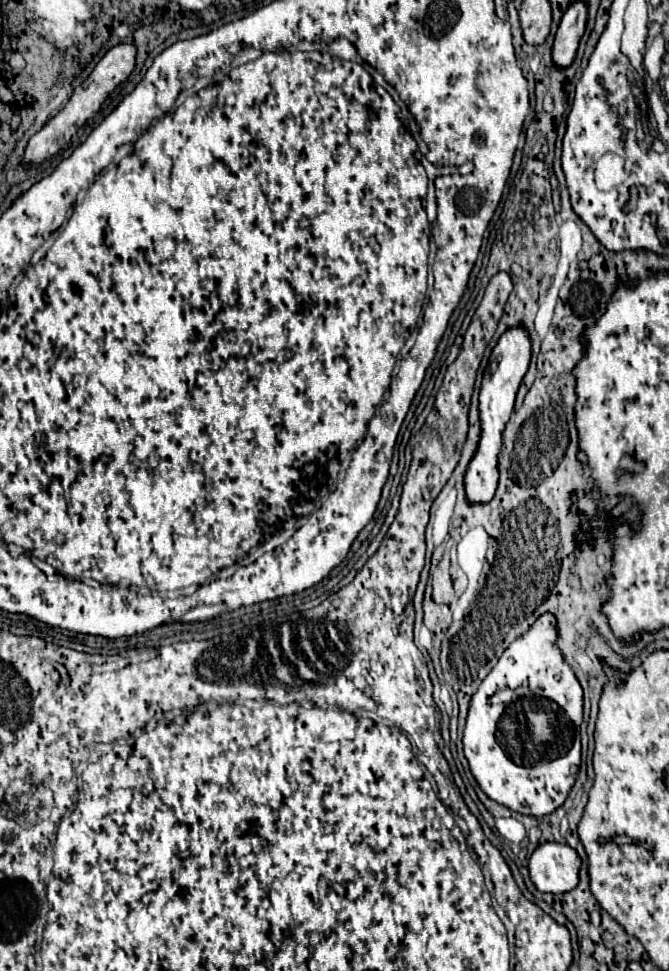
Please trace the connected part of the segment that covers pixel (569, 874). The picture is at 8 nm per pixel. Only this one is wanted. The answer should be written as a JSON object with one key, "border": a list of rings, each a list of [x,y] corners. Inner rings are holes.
{"border":[[[559,842],[541,844],[529,858],[531,882],[539,892],[563,894],[577,886],[581,860],[577,852]]]}

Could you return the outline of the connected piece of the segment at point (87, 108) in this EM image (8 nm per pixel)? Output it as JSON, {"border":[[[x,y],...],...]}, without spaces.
{"border":[[[117,44],[113,48],[109,48],[105,52],[105,56],[97,62],[97,66],[93,68],[93,72],[89,74],[87,80],[83,80],[81,86],[77,86],[73,90],[73,96],[71,100],[65,104],[65,108],[53,116],[27,144],[25,148],[25,156],[23,156],[23,162],[29,162],[29,164],[37,164],[37,162],[43,162],[47,160],[49,156],[57,154],[69,140],[71,136],[101,108],[101,104],[105,102],[105,98],[109,96],[111,90],[115,90],[121,82],[125,82],[129,78],[129,74],[133,72],[135,68],[135,56],[137,56],[137,46],[135,44]]]}

